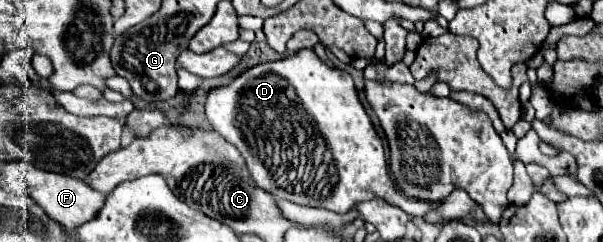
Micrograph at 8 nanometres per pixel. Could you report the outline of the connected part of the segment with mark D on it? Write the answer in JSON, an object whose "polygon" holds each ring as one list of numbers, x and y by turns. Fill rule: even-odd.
{"polygon":[[310,48,298,50,296,54,274,62,256,64,232,78,226,86,212,88,206,96,204,112,212,128,240,150,252,180,274,198,290,200,302,206,328,208,340,214,348,212,356,202,372,198,384,198,390,204,400,206,410,216,424,216,442,204,416,204,394,190,384,158,384,146,358,100,352,76,346,70,328,66]]}

